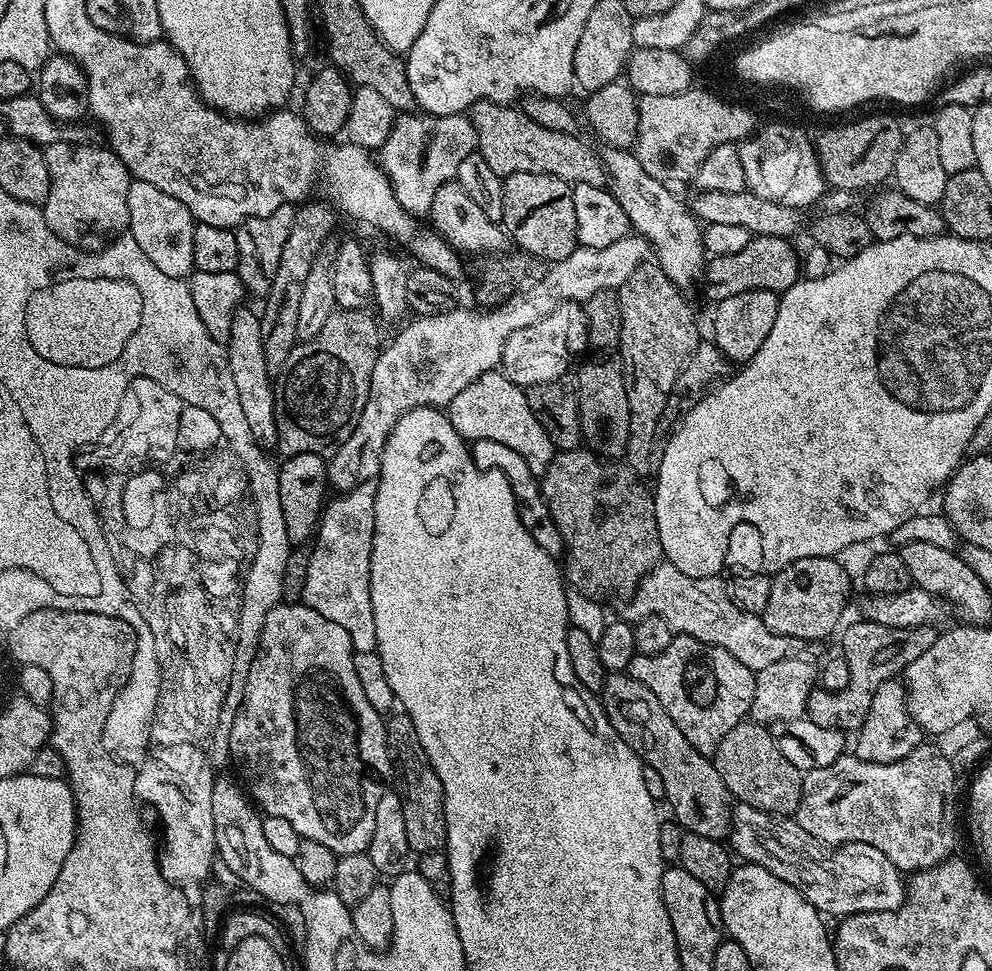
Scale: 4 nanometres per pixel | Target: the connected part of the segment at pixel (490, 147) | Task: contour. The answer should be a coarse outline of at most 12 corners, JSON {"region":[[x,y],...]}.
{"region":[[477,100],[476,146],[502,178],[605,187],[599,151],[519,107]]}

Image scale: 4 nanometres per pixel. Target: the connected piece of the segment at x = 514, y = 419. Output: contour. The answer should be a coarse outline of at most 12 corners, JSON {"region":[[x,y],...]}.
{"region":[[503,371],[446,405],[465,441],[510,446],[543,476],[558,449]]}

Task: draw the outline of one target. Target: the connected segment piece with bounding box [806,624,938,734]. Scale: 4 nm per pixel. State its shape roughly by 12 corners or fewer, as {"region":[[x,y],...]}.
{"region":[[874,624],[846,652],[841,692],[817,686],[806,716],[845,734],[866,722],[874,690],[934,646],[930,624]]}

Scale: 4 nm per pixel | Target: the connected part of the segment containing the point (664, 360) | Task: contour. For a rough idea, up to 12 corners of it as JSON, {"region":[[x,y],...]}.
{"region":[[655,262],[618,289],[630,402],[623,459],[652,443],[700,340],[687,295]]}

